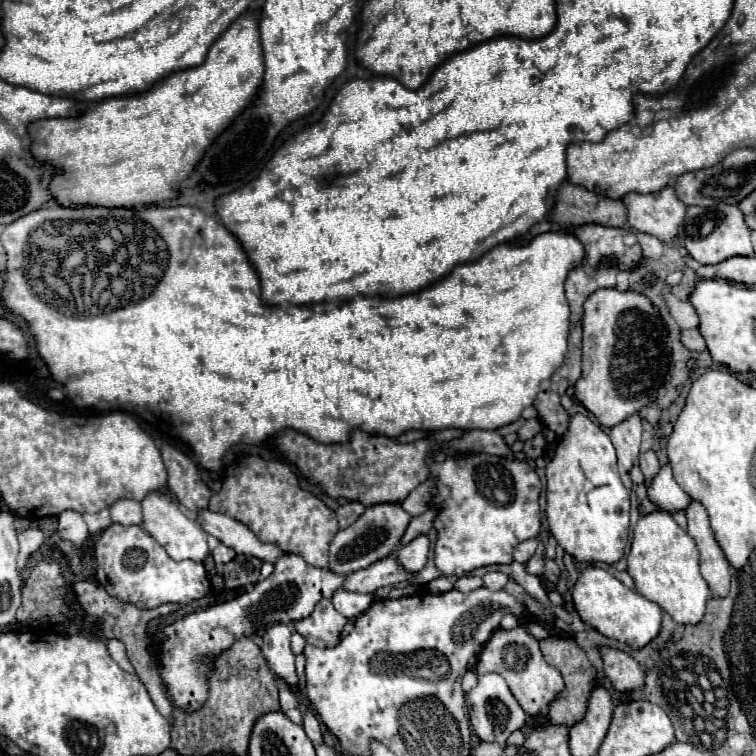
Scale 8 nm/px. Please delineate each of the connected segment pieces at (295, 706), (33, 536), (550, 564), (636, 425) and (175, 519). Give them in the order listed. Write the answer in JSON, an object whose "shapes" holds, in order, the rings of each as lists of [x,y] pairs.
{"shapes":[[[[281,683],[279,687],[279,699],[281,699],[281,711],[295,723],[301,723],[301,711],[299,711],[299,697],[293,689]]],[[[19,529],[17,531],[17,539],[19,539],[19,569],[23,569],[31,557],[31,553],[35,553],[41,543],[43,543],[43,533],[39,529]]],[[[547,559],[545,561],[545,571],[543,571],[543,577],[549,579],[551,583],[557,583],[559,577],[561,577],[561,569],[557,567],[557,563],[553,559]]],[[[639,413],[629,415],[625,421],[609,429],[609,437],[615,445],[619,459],[619,473],[629,473],[633,461],[637,459],[641,433],[643,433],[643,421]]],[[[151,491],[141,501],[141,507],[143,507],[143,527],[171,555],[171,559],[175,559],[175,561],[183,561],[183,559],[203,561],[209,555],[209,547],[207,547],[207,541],[205,541],[205,531],[201,529],[201,525],[191,521],[185,513],[181,513],[179,505],[173,503],[167,493]]]]}

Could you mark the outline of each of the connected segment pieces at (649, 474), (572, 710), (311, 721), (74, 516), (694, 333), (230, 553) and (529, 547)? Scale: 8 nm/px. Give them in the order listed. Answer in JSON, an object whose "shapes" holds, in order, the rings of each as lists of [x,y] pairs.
{"shapes":[[[[655,451],[643,453],[643,455],[639,457],[639,463],[641,463],[641,471],[643,471],[643,475],[645,475],[645,485],[649,485],[649,483],[655,479],[655,475],[659,473],[661,463],[659,463]]],[[[549,637],[549,639],[541,639],[539,641],[543,657],[547,659],[547,663],[551,667],[555,667],[565,681],[565,689],[557,695],[557,699],[553,699],[553,703],[549,705],[549,719],[551,723],[563,723],[567,727],[575,725],[579,719],[583,719],[585,709],[587,709],[587,699],[589,699],[589,691],[597,681],[597,671],[595,667],[589,663],[585,651],[573,641],[573,639],[563,639],[563,637]]],[[[311,709],[303,711],[303,729],[305,729],[305,733],[307,733],[307,737],[311,739],[313,745],[319,745],[319,743],[323,741],[323,739],[321,739],[321,725],[319,725],[319,721],[317,721],[317,717],[313,715]]],[[[63,511],[63,515],[59,515],[59,527],[57,527],[59,537],[71,541],[75,547],[81,547],[87,537],[87,523],[83,521],[83,515],[77,511]]],[[[683,329],[681,331],[681,343],[689,349],[689,351],[705,351],[705,339],[699,335],[697,329]]],[[[219,543],[219,545],[217,545],[213,551],[211,551],[211,555],[213,555],[213,559],[215,559],[215,565],[217,565],[217,569],[221,569],[221,567],[223,567],[227,561],[231,561],[231,559],[235,557],[235,551]]],[[[527,539],[527,541],[523,541],[519,547],[515,547],[513,559],[519,561],[519,563],[527,563],[533,557],[537,545],[539,545],[539,539]]]]}

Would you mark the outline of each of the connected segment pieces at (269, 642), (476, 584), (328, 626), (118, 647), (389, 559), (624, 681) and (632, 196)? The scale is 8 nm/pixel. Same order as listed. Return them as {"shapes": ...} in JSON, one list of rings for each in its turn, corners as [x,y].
{"shapes":[[[[273,623],[265,629],[263,635],[263,655],[271,667],[271,671],[289,683],[291,687],[297,687],[297,675],[295,675],[295,655],[291,653],[289,639],[293,635],[291,623]]],[[[463,575],[461,579],[458,579],[453,587],[463,593],[469,593],[469,591],[475,591],[483,585],[483,579],[481,577],[471,577],[471,575]]],[[[321,599],[313,613],[305,619],[295,621],[295,631],[315,647],[335,647],[341,641],[341,633],[347,619],[335,611],[331,599]]],[[[109,639],[107,651],[109,651],[109,655],[113,657],[113,661],[119,663],[119,667],[123,667],[125,671],[133,671],[133,667],[131,667],[131,663],[129,663],[129,659],[127,659],[127,653],[125,653],[125,647],[123,647],[121,641]]],[[[391,553],[371,563],[371,567],[365,567],[347,575],[347,583],[343,583],[343,589],[353,593],[375,593],[379,587],[393,587],[397,583],[411,581],[413,577],[415,575],[403,569],[403,565]]],[[[601,649],[601,655],[603,673],[609,677],[615,693],[635,693],[645,685],[645,673],[631,655],[617,649]]],[[[665,187],[659,193],[629,193],[623,197],[623,205],[629,213],[629,227],[657,237],[663,243],[671,243],[677,235],[679,223],[685,215],[685,205],[675,197],[673,187]]]]}

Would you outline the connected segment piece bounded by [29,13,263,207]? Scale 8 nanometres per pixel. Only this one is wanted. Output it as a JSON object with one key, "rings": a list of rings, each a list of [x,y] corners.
{"rings":[[[257,13],[255,15],[243,15],[239,17],[209,49],[205,61],[197,67],[189,67],[189,69],[181,69],[175,71],[163,79],[159,79],[157,83],[153,83],[147,91],[129,95],[129,97],[109,97],[105,101],[101,101],[97,107],[87,109],[81,117],[75,119],[41,119],[31,123],[29,127],[29,135],[31,135],[31,153],[35,159],[39,161],[51,161],[53,165],[61,167],[61,173],[55,175],[55,179],[51,181],[51,193],[55,195],[55,199],[61,205],[103,205],[103,207],[135,207],[135,205],[151,205],[151,203],[159,203],[165,199],[173,199],[177,197],[177,191],[173,189],[173,183],[183,181],[195,167],[195,163],[199,163],[199,159],[203,157],[203,151],[211,145],[211,139],[215,139],[215,135],[219,135],[219,131],[223,131],[223,127],[227,127],[227,123],[231,123],[231,119],[235,119],[235,115],[251,103],[251,99],[255,97],[255,93],[259,91],[259,85],[263,81],[263,51],[261,51],[261,43],[259,43],[259,29],[257,29]]]}

